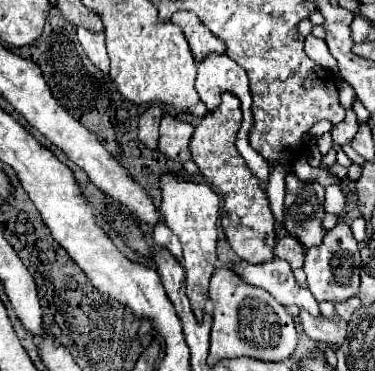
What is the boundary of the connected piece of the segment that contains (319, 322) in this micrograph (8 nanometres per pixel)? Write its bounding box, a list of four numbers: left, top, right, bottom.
[301,311,349,349]

